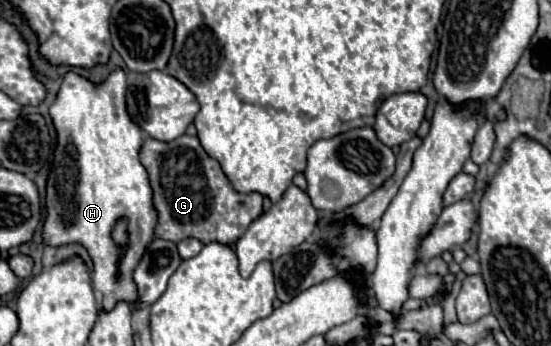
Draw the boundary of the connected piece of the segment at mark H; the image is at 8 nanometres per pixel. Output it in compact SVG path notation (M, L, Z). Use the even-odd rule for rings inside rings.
M120 67L114 69L104 83L94 83L74 71L68 71L62 79L54 103L50 105L50 117L58 141L54 149L54 163L50 167L46 181L46 221L42 225L42 241L50 247L78 243L88 251L94 263L92 285L102 295L102 311L112 311L120 301L126 301L132 309L136 309L136 305L140 303L140 295L136 293L132 273L140 263L144 249L154 241L156 229L156 207L152 205L152 187L148 171L140 163L142 129L128 117L126 89L126 73ZM120 219L128 223L128 243L124 251L112 239L112 229Z

